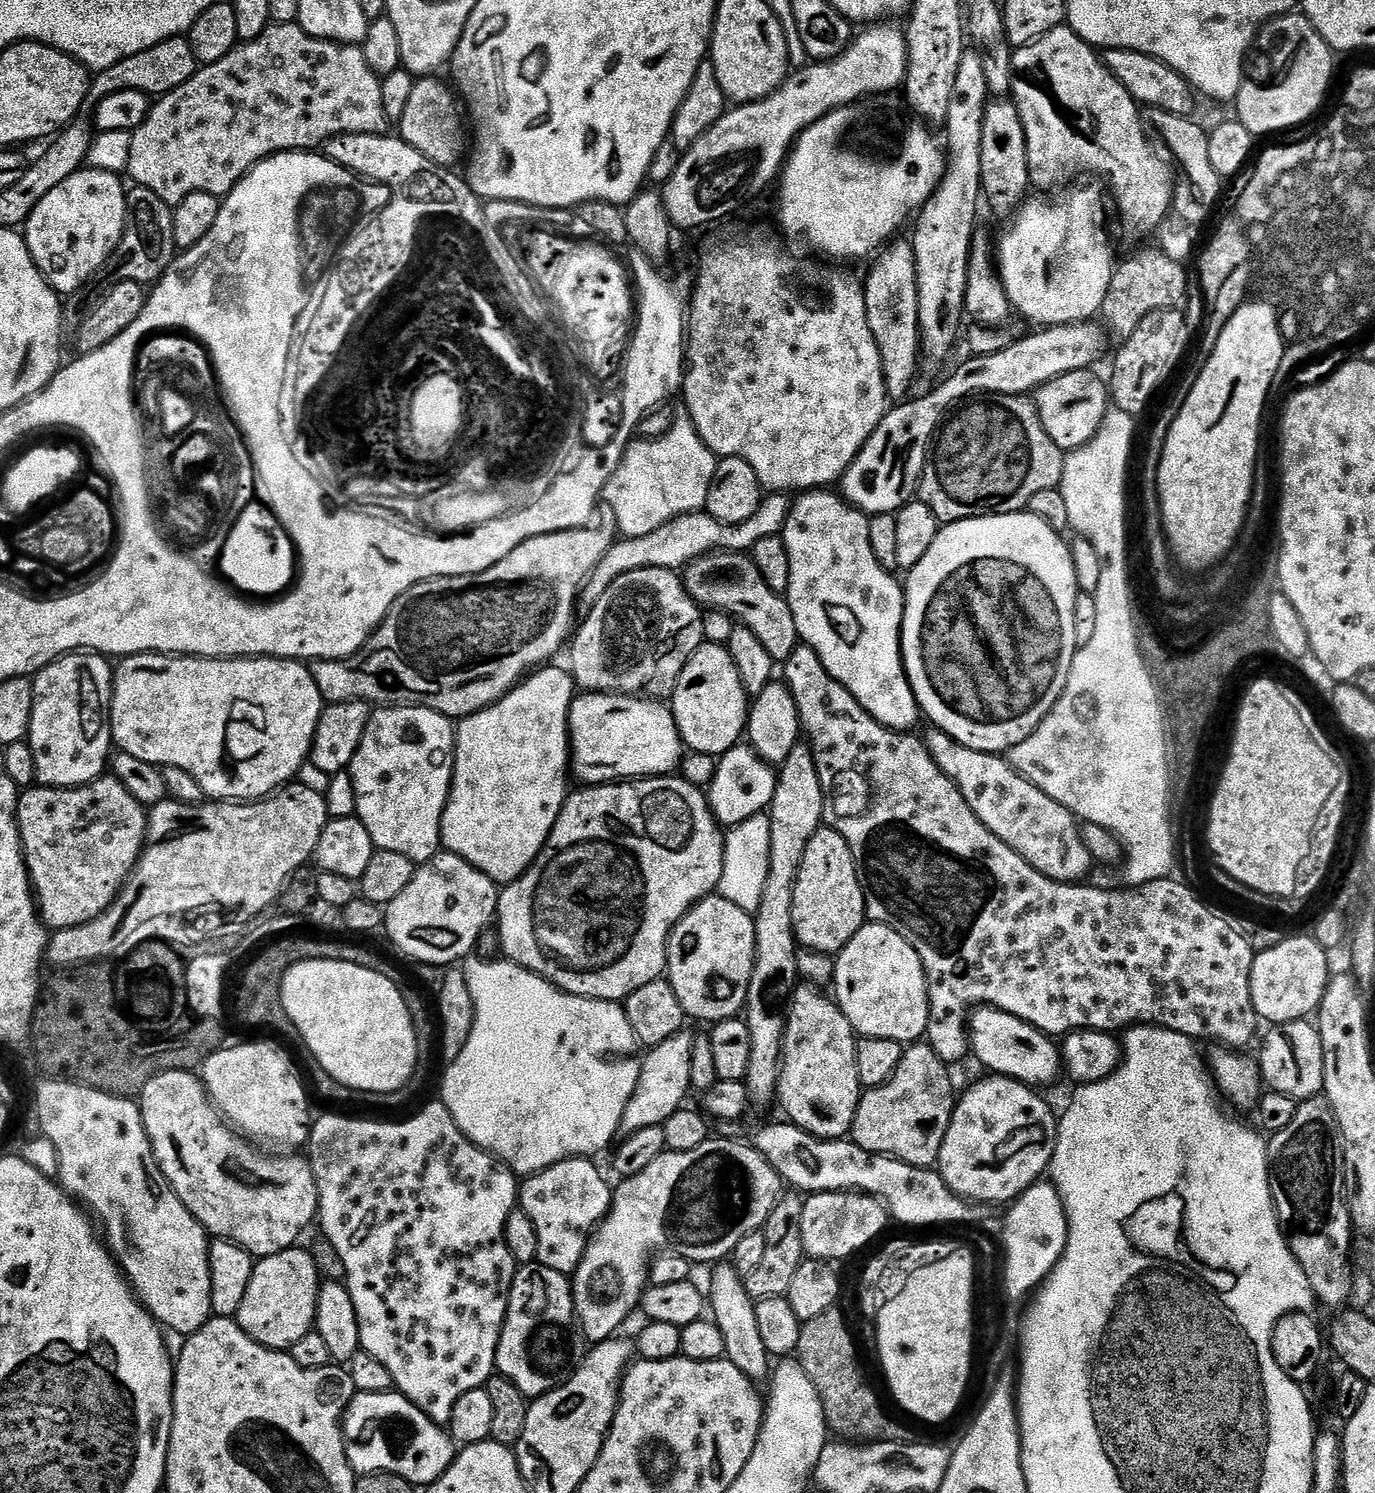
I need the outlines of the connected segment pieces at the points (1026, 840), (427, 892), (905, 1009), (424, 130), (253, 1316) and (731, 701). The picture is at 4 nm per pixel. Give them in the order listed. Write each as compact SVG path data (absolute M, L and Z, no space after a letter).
M932 730L926 736L926 747L932 761L956 783L976 817L1027 864L1034 866L1034 870L1061 884L1085 879L1083 876L1094 867L1094 861L1080 836L1081 825L1069 808L1054 802L1020 775L1003 755L963 748L939 730Z
M447 850L441 851L434 859L428 861L427 864L421 864L416 869L414 878L410 882L410 886L406 886L406 890L402 890L402 894L398 894L398 898L394 898L394 902L386 905L386 912L388 912L388 936L409 956L412 960L421 960L424 964L448 964L444 966L452 966L457 962L463 961L465 958L473 955L472 947L480 940L480 935L484 932L484 927L489 923L490 925L496 919L496 907L500 901L501 889L492 879L486 874L482 874L470 862L466 862L461 856L456 856Z
M864 923L858 934L854 934L850 942L846 942L844 949L835 957L835 962L836 969L831 982L831 987L836 988L834 999L857 1034L864 1038L886 1038L908 1046L927 1033L928 979L924 973L922 958L914 950L914 946L910 946L910 942L906 942L906 938L898 934L898 930L885 924Z
M420 78L413 83L410 102L406 102L406 110L402 110L402 118L398 121L398 135L401 140L414 146L414 150L426 154L426 158L430 158L439 168L452 168L466 156L464 124L460 121L462 108L457 93L436 79L440 78Z
M300 1246L255 1261L246 1298L234 1317L237 1324L260 1344L277 1350L290 1350L302 1334L313 1331L322 1277L316 1260Z
M707 642L700 645L684 665L672 691L670 707L680 739L693 753L719 758L741 743L748 727L750 697L725 645Z

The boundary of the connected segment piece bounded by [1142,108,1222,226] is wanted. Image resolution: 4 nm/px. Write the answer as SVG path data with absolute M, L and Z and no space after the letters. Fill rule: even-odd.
M1148 108L1142 116L1144 131L1158 144L1160 140L1161 149L1164 147L1166 151L1172 152L1171 159L1174 161L1175 171L1179 175L1180 172L1184 175L1184 189L1181 192L1179 189L1178 195L1175 197L1174 212L1188 226L1207 222L1212 207L1220 200L1220 184L1222 184L1222 178L1214 170L1214 166L1210 166L1208 132L1206 128L1195 124L1194 121L1195 119L1187 116L1175 116L1164 112L1160 108ZM1174 159L1176 159L1176 164Z

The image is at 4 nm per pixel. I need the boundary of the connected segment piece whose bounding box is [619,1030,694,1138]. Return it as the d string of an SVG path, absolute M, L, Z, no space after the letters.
M681 1030L674 1038L662 1042L643 1057L636 1095L628 1106L628 1115L620 1124L619 1135L627 1138L638 1130L659 1128L685 1103L692 1088L691 1058L694 1036Z

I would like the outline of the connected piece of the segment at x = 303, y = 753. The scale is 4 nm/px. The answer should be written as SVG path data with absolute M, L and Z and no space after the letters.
M141 654L139 656L125 656L115 665L114 679L112 681L112 739L115 747L120 752L130 754L134 758L142 758L142 762L150 762L159 766L161 769L177 768L178 770L186 770L186 774L190 774L198 782L201 793L205 797L211 798L216 802L255 802L265 799L283 789L285 786L293 783L299 777L300 770L304 765L309 763L312 755L312 743L316 737L320 716L326 707L324 695L318 690L318 686L314 682L312 673L307 663L298 660L277 660L275 658L237 658L235 660L210 660L207 656L173 656L171 654Z

